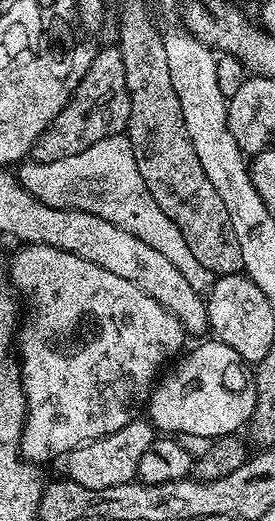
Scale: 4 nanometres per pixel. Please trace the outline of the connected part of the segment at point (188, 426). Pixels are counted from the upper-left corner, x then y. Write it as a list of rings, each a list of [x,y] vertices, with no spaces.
[[[214,338],[208,341],[189,353],[186,351],[156,383],[147,403],[147,418],[156,431],[169,436],[183,434],[215,439],[238,433],[240,427],[248,425],[257,403],[257,384],[250,363],[245,362],[235,348],[227,348],[227,344]]]

